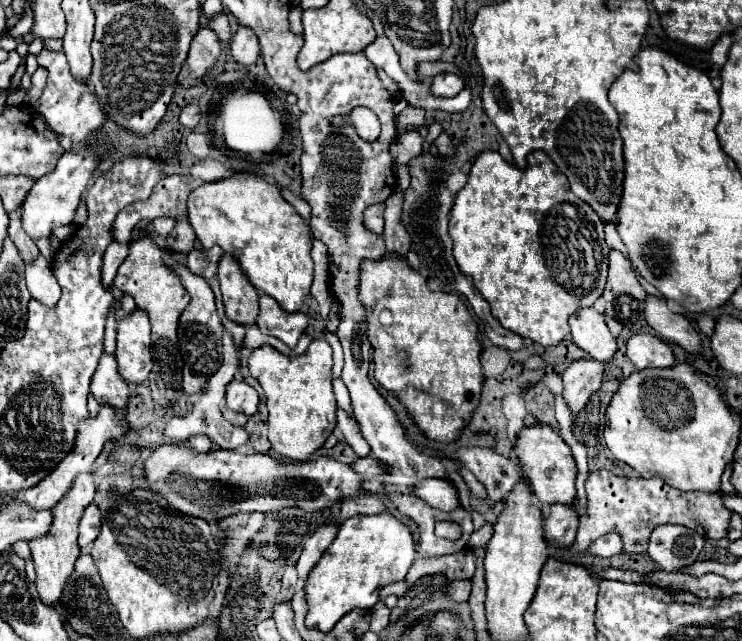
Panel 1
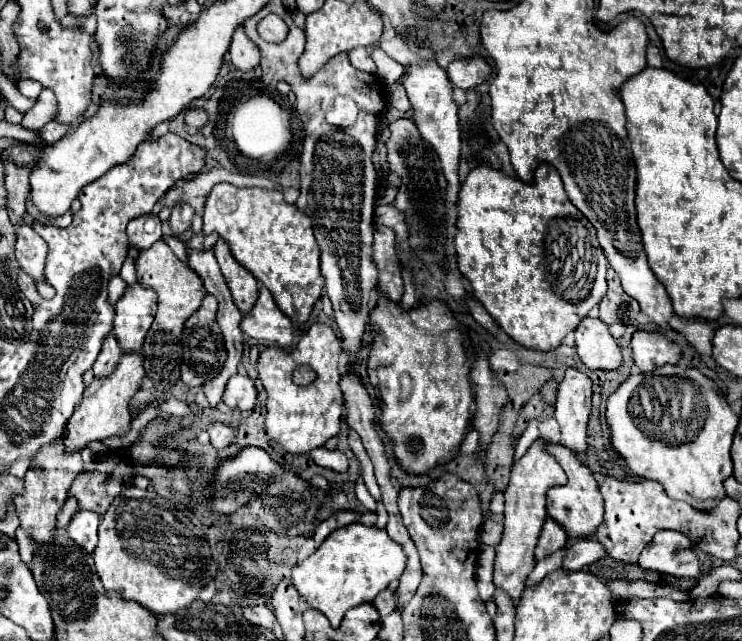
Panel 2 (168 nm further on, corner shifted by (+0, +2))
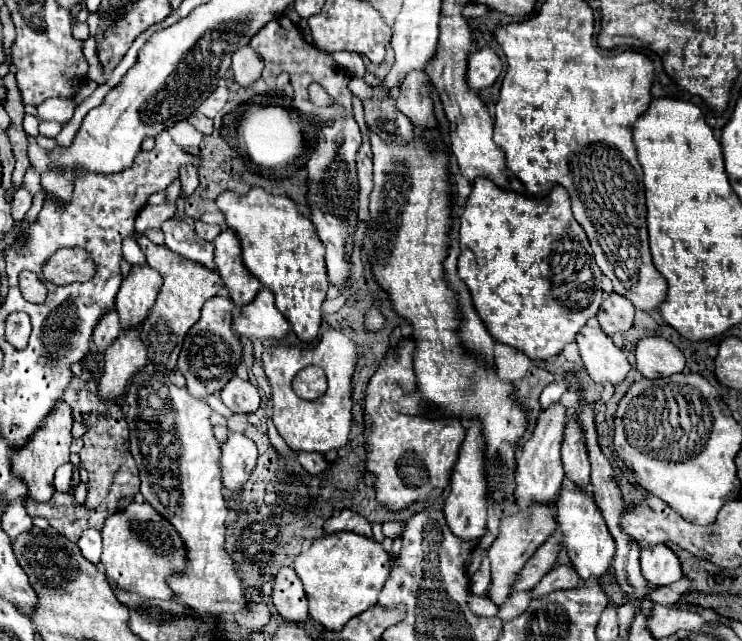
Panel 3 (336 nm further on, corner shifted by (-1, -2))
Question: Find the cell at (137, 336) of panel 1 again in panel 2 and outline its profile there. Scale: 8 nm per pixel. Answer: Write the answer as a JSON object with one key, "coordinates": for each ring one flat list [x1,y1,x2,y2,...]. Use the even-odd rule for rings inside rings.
{"coordinates":[[133,284,125,290,123,298,115,304,115,338,125,352,143,350,145,336,155,318,157,294,141,284]]}

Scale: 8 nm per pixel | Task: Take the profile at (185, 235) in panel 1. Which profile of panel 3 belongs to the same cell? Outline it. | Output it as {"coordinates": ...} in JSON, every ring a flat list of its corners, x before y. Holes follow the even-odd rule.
{"coordinates":[[184,166,180,170,180,182,182,182,182,192,188,196,198,188,198,170,194,166]]}

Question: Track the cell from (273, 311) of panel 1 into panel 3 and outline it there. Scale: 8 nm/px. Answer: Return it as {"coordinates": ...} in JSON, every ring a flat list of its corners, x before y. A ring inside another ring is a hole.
{"coordinates":[[262,288,248,306,238,308,234,322,232,322,232,330,240,336,246,336,246,338,276,338,278,340,278,338,286,336,288,328,290,328,290,324,274,306,274,294,268,288]]}

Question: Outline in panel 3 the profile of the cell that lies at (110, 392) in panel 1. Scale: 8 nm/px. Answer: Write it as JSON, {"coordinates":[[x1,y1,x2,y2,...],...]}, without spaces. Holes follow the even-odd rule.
{"coordinates":[[112,308,104,318,100,318,96,330,92,332,92,342,96,346,96,352,104,352,116,340,116,334,120,334,120,320,116,310]]}

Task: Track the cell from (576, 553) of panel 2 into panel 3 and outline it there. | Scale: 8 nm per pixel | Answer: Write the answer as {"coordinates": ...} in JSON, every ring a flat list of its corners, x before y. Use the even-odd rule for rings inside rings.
{"coordinates":[[560,564,552,572,548,572,534,588,532,588,532,598,540,598,544,594,556,592,556,590,568,590,580,584,580,578,576,570,570,564]]}

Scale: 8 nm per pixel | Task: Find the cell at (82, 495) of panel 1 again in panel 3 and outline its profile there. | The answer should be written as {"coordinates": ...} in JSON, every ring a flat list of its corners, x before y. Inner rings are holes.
{"coordinates":[[62,400,56,402,56,410,48,414,42,430,38,430,38,434,32,434,32,438,28,438,28,446,20,446,20,450,16,450,12,458,12,474,26,482,28,486,26,496,36,502,48,502,52,498,52,494,56,492,54,472,58,466,70,462,70,442,72,442,72,436,70,436,72,414,70,412,72,410,68,404,64,404]]}

